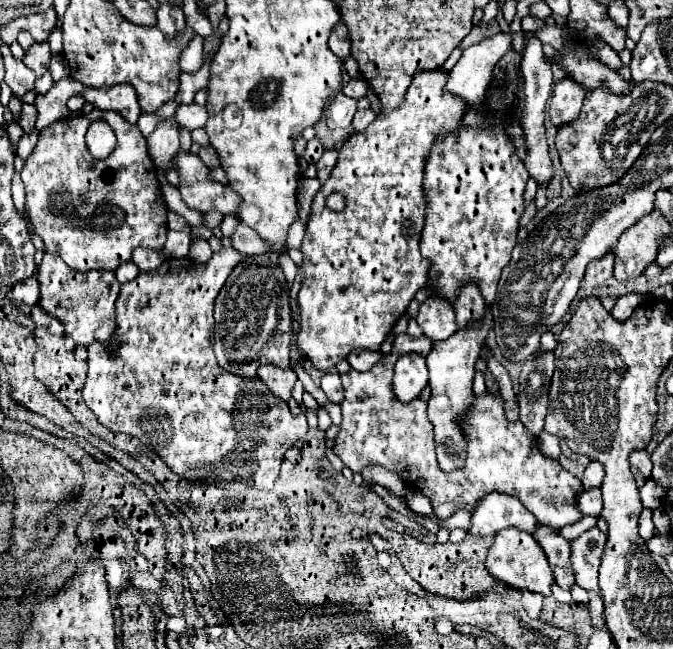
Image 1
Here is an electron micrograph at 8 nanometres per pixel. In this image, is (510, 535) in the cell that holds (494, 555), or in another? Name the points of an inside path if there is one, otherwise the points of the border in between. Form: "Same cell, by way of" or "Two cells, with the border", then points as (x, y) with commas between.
Same cell, by way of (509, 551)

